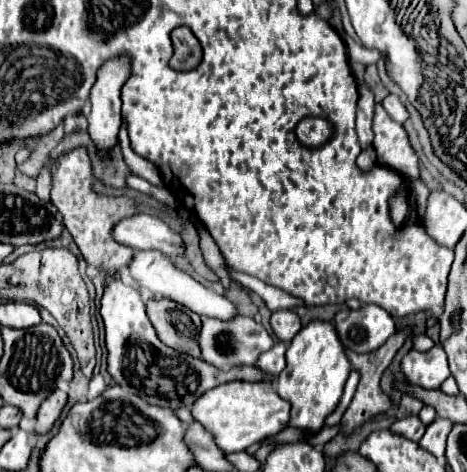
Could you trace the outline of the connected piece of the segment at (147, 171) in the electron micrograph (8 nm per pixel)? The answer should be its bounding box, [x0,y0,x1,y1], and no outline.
[118,119,164,186]

